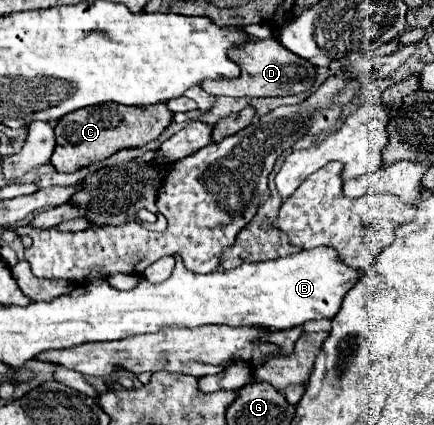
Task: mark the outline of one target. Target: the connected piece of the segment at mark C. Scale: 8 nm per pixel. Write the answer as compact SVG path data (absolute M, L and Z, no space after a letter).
M98 104L74 110L56 122L56 148L50 158L58 172L76 172L98 160L104 160L124 148L140 148L156 140L172 122L172 112L166 104L154 106L122 106Z

